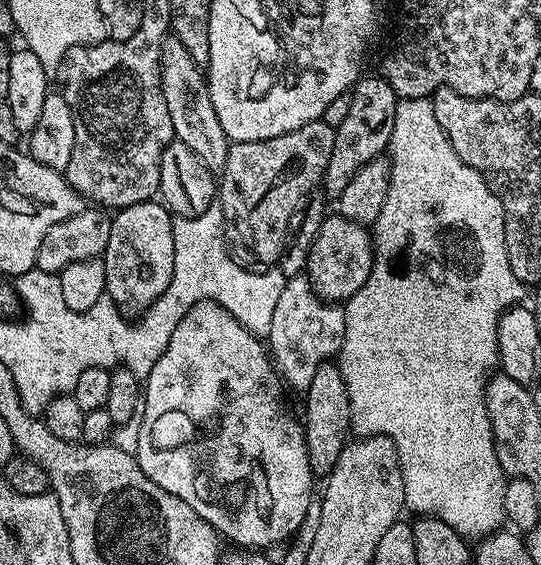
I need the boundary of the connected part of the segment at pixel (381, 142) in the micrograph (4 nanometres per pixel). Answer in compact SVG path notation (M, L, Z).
M382 74L367 75L360 75L354 88L351 89L352 102L349 114L346 115L345 122L335 129L333 154L329 154L329 166L325 166L321 185L322 191L328 197L331 195L331 198L338 198L341 190L349 186L349 178L353 178L353 174L357 174L361 166L365 166L376 156L384 155L391 142L393 118L397 118L400 97L396 96L393 86L389 86L389 82Z

